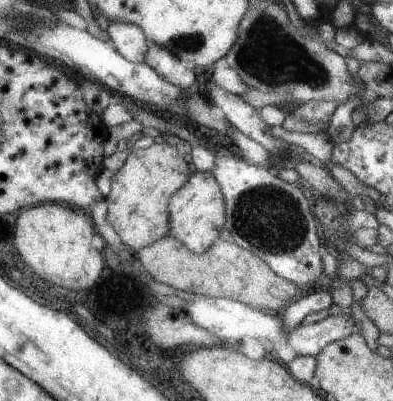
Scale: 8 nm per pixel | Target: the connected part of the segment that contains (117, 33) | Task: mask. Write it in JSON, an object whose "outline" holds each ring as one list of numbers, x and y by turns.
{"outline":[[114,18,107,27,109,41,117,52,133,63,146,63,148,38,136,24,124,18]]}

